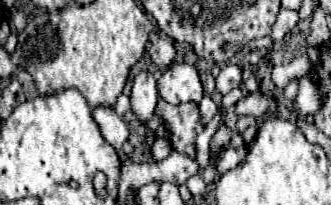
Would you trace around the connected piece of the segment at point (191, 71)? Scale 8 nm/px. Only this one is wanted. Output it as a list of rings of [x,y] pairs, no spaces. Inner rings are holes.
[[[171,64],[157,80],[157,90],[159,96],[169,104],[199,104],[203,98],[203,86],[197,68],[191,64]]]

